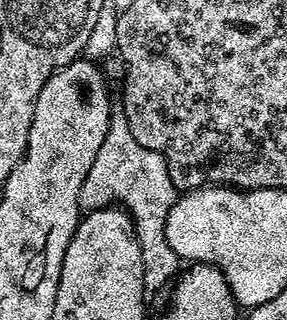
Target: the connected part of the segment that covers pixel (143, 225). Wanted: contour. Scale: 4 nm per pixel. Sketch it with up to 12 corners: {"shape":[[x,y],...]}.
{"shape":[[114,112],[81,184],[85,211],[133,218],[145,287],[179,273],[165,230],[178,196],[163,155]]}

